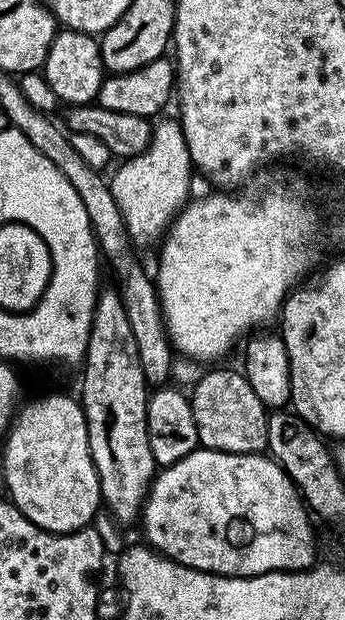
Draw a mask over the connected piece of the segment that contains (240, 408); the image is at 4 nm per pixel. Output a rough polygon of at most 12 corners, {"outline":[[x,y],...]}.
{"outline":[[241,371],[189,393],[201,447],[267,451],[268,410]]}

